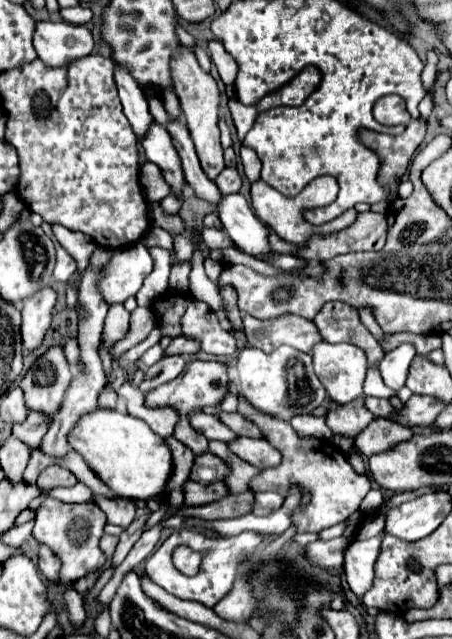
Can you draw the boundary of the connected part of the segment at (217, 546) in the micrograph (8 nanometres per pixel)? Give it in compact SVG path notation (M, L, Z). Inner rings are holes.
M179 529L175 531L169 539L165 539L165 543L147 559L145 563L145 571L149 571L149 577L159 585L163 587L167 593L171 595L177 595L179 599L185 599L190 601L199 601L207 607L215 607L215 603L220 601L232 588L234 579L241 569L243 563L247 563L247 559L257 551L257 547L263 543L263 537L259 533L253 533L253 531L245 531L237 537L205 537L205 533L197 531L197 529ZM177 545L187 545L191 547L193 551L201 553L203 559L201 559L201 567L199 567L199 573L195 577L187 577L183 573L179 573L173 563L171 563L171 551L177 547Z

